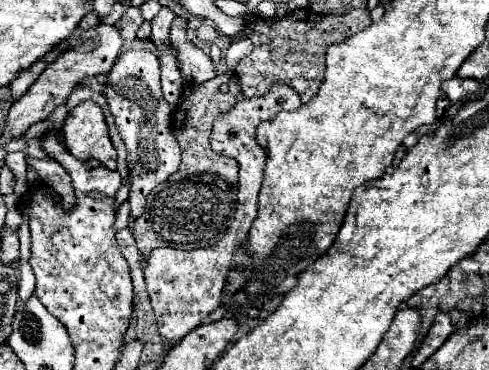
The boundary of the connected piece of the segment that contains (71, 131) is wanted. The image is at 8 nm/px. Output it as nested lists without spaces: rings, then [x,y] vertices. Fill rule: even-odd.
[[[80,102],[64,122],[64,140],[72,156],[80,160],[98,160],[108,170],[116,170],[116,148],[108,134],[102,108],[92,102]]]

